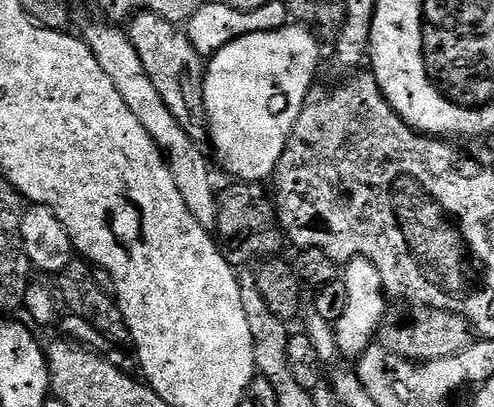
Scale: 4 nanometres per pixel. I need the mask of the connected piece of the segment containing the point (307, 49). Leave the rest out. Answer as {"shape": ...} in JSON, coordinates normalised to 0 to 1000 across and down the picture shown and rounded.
{"shape":[[[563,69],[557,79],[522,79],[464,103],[433,138],[415,167],[411,219],[415,270],[423,297],[423,344],[435,351],[435,373],[451,383],[451,403],[484,447],[540,447],[557,430],[557,410],[581,356],[585,329],[609,280],[623,236],[634,224],[630,204],[646,167],[648,101],[623,69]]]}

